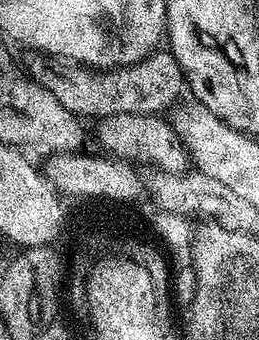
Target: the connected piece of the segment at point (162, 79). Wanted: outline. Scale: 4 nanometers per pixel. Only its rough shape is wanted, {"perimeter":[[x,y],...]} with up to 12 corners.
{"perimeter":[[168,49],[90,68],[37,52],[27,66],[82,120],[161,112],[186,89]]}

